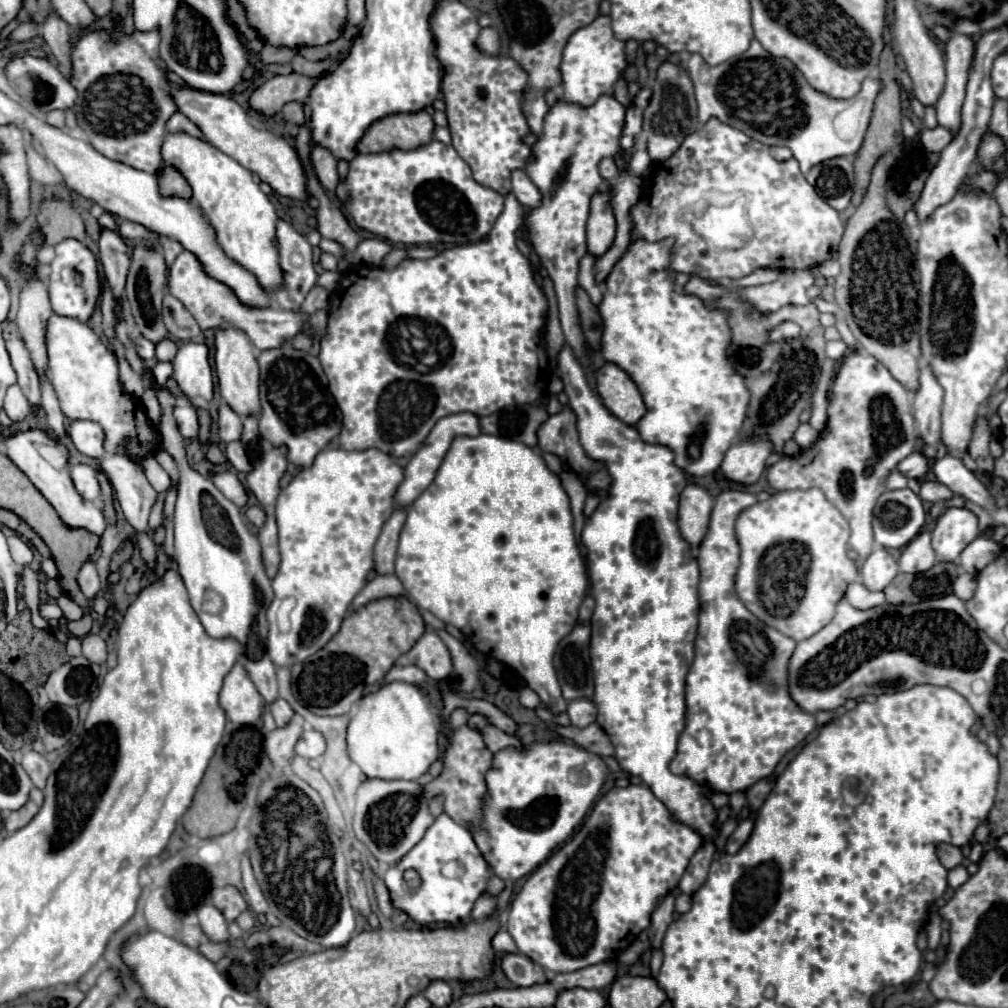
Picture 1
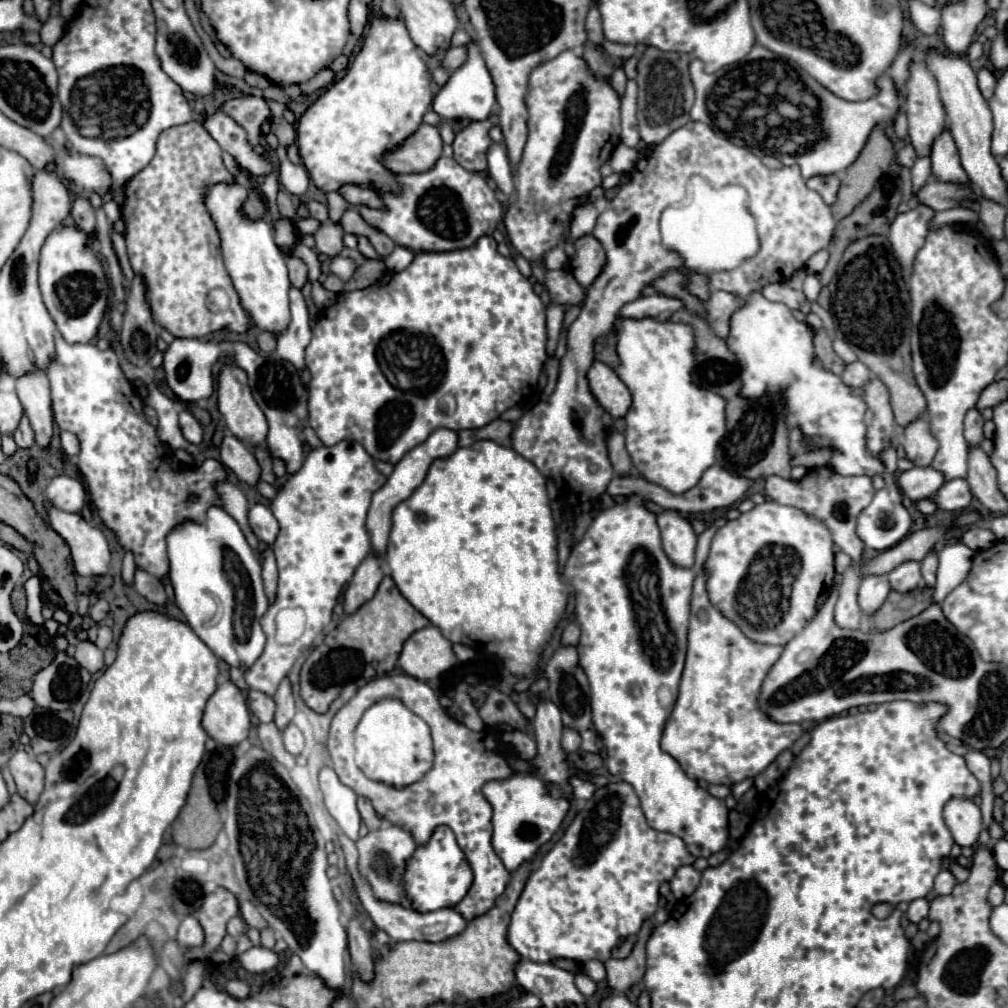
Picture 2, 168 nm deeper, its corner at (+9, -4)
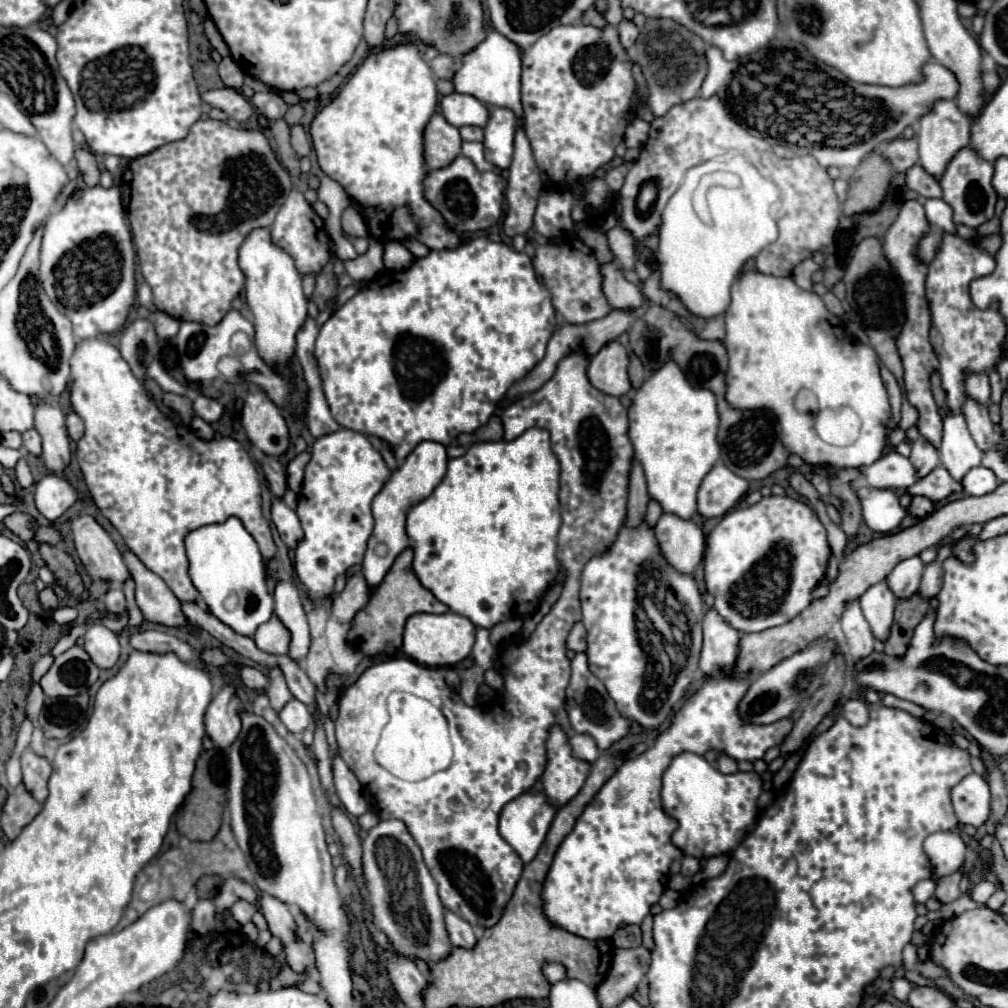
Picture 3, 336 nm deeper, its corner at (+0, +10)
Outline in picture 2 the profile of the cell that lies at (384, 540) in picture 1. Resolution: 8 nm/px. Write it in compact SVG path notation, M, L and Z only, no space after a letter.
M373 553L357 567L345 595L343 595L343 611L345 615L355 613L361 605L365 605L377 591L379 583L383 579L381 559L377 559Z

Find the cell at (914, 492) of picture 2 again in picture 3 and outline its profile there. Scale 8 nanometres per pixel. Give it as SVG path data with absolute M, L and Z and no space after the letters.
M888 453L886 457L878 459L874 465L860 467L860 475L870 487L880 487L880 489L910 487L918 481L912 461L900 453Z

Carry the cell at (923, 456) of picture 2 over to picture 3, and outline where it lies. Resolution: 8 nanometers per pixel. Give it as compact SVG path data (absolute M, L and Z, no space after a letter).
M918 437L912 441L912 455L910 455L910 461L914 463L916 471L918 471L918 477L924 477L928 475L934 467L940 465L940 455L938 455L938 449L926 441L924 437Z

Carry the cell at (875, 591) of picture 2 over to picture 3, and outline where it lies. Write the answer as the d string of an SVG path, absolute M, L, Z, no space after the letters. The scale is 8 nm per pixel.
M880 581L872 585L862 597L860 597L860 607L866 617L866 621L872 627L874 637L886 639L890 635L890 625L892 625L892 615L896 607L896 597L886 585L886 581Z

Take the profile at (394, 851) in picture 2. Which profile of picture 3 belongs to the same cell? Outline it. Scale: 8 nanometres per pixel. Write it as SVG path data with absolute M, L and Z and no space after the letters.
M382 819L368 831L362 841L362 851L368 889L366 899L372 907L376 927L386 933L390 945L398 953L410 959L444 959L452 951L452 943L444 927L444 905L438 897L438 885L426 869L422 851L418 849L414 837L410 837L406 825L398 819Z

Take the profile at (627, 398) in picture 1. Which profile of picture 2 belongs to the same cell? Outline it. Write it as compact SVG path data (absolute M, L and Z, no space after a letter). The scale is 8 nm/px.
M595 361L587 371L587 379L593 397L613 419L619 419L629 411L631 393L609 365Z

